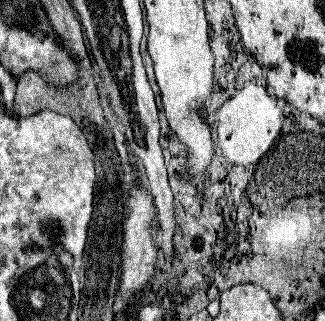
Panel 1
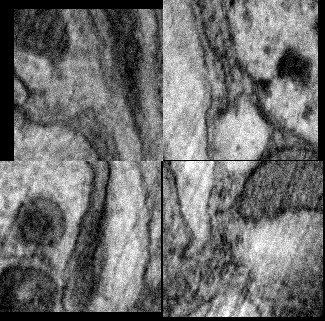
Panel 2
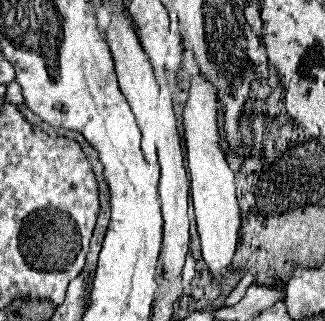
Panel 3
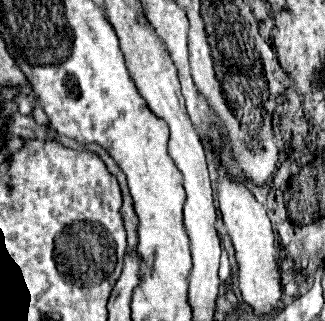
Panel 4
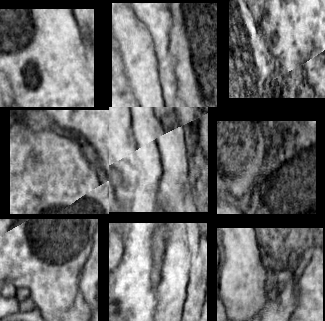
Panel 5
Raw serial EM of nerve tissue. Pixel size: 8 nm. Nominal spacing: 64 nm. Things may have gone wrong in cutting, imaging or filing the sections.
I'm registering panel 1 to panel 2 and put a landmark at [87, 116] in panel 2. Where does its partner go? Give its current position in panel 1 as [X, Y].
[76, 103]

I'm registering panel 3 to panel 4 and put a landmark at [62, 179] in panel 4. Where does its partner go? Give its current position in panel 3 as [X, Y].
[35, 164]

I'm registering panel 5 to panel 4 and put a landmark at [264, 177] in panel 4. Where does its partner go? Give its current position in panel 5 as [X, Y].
[242, 172]

